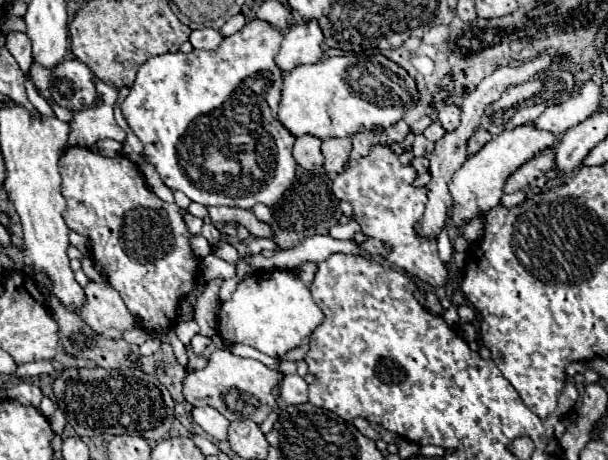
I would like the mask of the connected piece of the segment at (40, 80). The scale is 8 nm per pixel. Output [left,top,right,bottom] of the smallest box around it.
[32,64,54,106]

